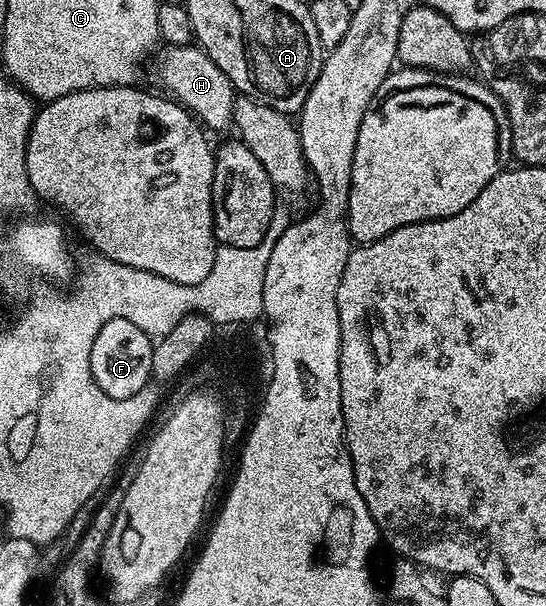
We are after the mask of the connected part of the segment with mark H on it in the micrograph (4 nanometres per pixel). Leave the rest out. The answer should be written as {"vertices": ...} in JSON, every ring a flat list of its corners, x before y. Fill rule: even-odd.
{"vertices":[[165,45,163,49,155,58,157,57,156,62,160,65,160,82,169,90,165,91,189,114,199,119,209,131,229,129,232,126,232,113,238,91,226,76,226,72,222,72,222,68,218,68,218,64,214,64,214,60,210,60,208,53,200,49,199,45]]}

